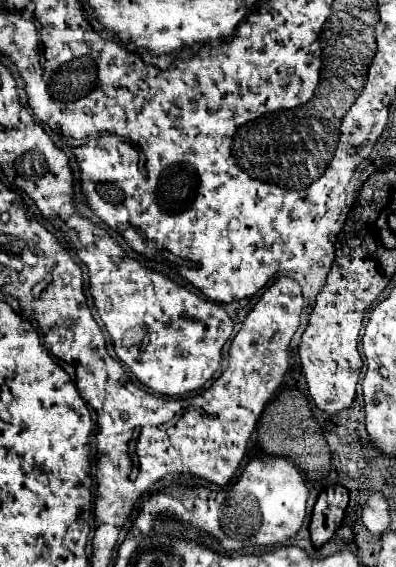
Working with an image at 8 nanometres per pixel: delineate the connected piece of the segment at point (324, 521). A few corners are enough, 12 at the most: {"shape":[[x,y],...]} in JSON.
{"shape":[[343,485],[319,493],[309,525],[321,547],[343,521],[349,497]]}

